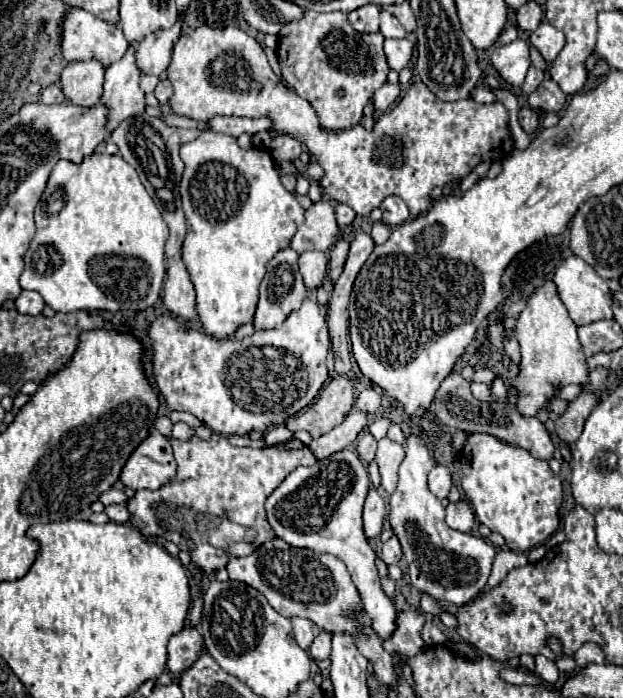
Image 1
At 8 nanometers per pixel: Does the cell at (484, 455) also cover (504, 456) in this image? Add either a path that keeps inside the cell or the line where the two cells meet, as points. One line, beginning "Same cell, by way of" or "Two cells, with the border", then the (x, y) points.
Same cell, by way of (494, 458)

